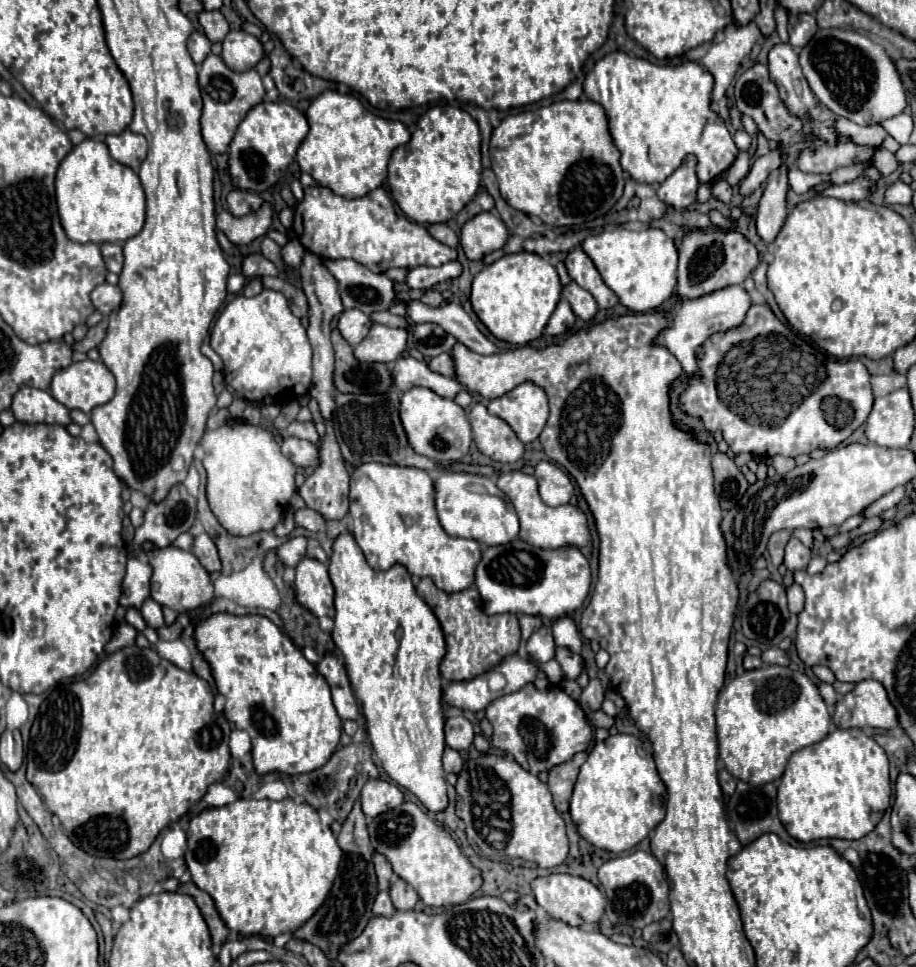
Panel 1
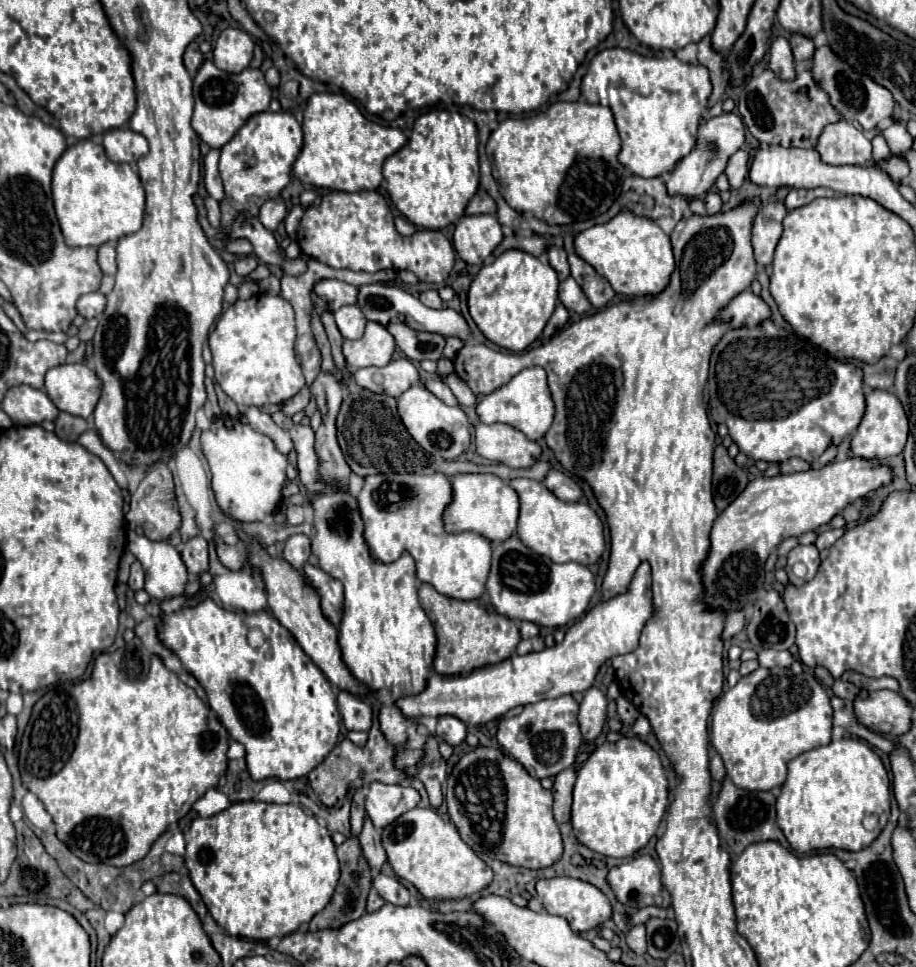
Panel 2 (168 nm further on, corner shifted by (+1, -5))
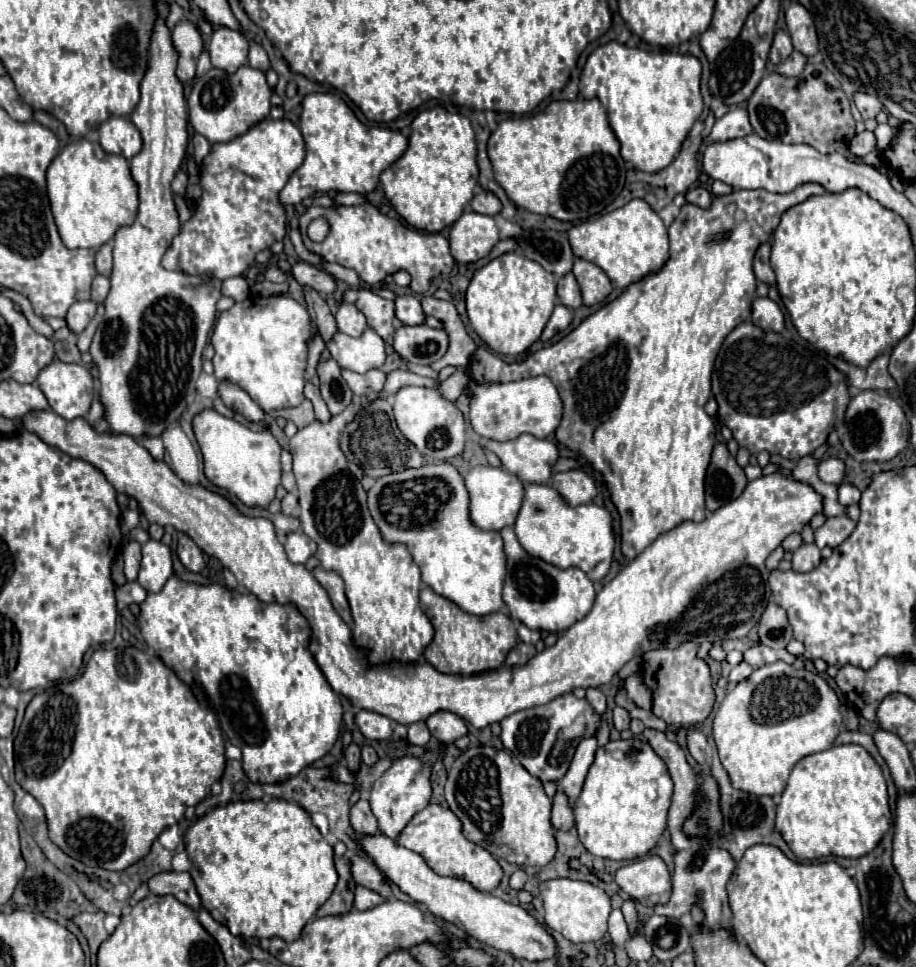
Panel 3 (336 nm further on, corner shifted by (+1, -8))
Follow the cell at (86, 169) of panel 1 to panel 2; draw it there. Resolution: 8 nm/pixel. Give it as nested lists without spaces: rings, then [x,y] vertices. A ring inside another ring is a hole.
[[[85,139],[67,147],[55,163],[53,203],[69,247],[99,247],[139,231],[145,211],[145,191],[129,163],[113,163],[101,145]]]

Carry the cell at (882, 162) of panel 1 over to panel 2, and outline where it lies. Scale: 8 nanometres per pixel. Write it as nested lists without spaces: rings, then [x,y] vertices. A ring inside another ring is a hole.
[[[875,135],[875,137],[873,137],[873,159],[875,159],[875,163],[877,163],[879,159],[885,159],[885,157],[889,157],[887,141],[883,139],[883,135]]]

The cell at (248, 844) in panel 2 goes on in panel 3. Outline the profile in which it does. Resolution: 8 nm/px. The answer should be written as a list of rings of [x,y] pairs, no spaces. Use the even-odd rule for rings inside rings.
[[[249,800],[249,802],[231,802],[227,806],[217,806],[211,812],[207,812],[203,818],[199,818],[185,834],[185,850],[189,854],[191,860],[191,878],[197,886],[197,892],[201,896],[203,908],[221,924],[225,924],[233,936],[247,936],[247,938],[283,938],[285,942],[293,942],[295,938],[299,938],[303,926],[307,924],[307,920],[311,920],[315,916],[315,912],[327,902],[327,898],[333,894],[333,888],[337,884],[337,870],[333,864],[333,848],[323,840],[321,832],[311,824],[309,812],[305,812],[299,804],[295,802],[285,802],[285,800],[271,800],[271,802],[263,802],[263,800]]]

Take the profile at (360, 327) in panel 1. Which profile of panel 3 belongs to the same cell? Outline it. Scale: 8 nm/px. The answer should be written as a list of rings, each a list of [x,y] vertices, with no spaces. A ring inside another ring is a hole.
[[[343,302],[339,306],[335,318],[337,318],[337,330],[347,336],[353,336],[353,338],[361,336],[363,330],[367,328],[365,316],[353,304],[347,304],[347,302]]]

